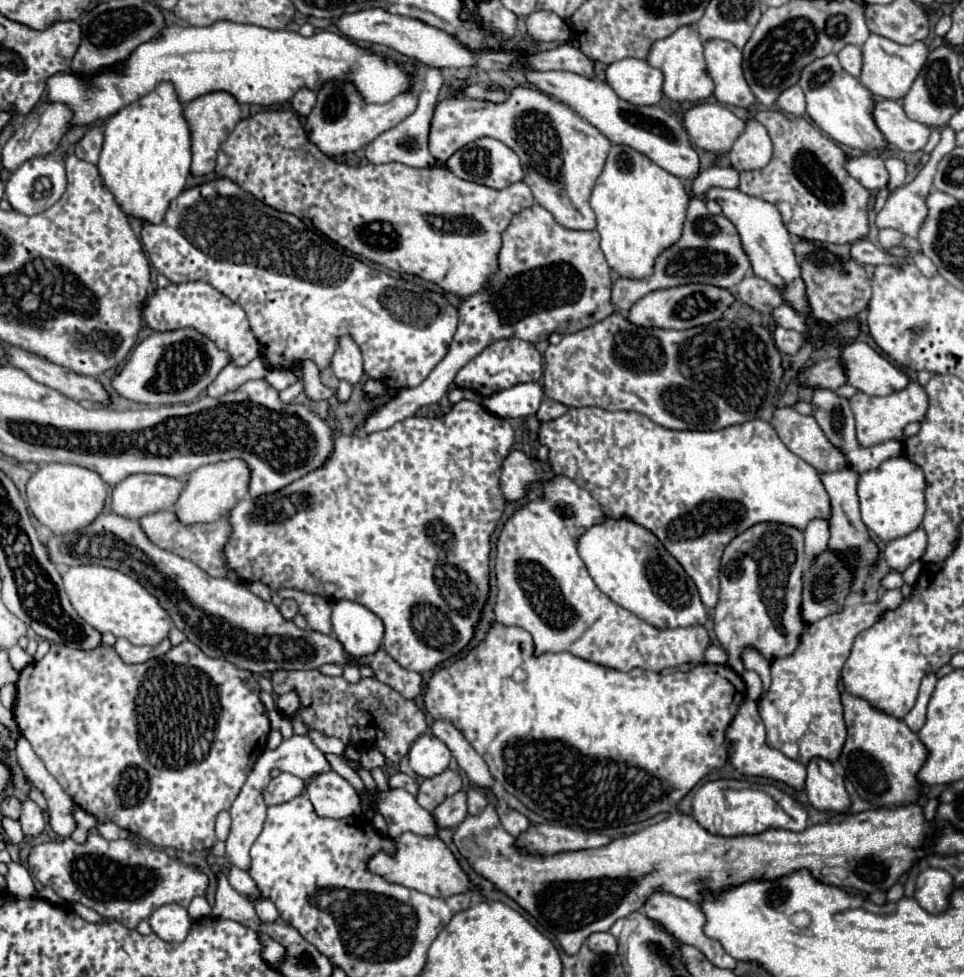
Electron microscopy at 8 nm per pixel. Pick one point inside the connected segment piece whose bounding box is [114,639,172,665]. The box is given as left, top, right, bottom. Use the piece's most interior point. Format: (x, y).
(128, 653)

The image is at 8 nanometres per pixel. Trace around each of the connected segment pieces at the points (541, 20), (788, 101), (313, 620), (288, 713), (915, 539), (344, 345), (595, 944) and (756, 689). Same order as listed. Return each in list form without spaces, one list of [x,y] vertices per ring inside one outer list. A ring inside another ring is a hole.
[[[534,11],[526,19],[528,35],[538,43],[566,43],[570,39],[570,27],[562,17],[552,11]]]
[[[794,85],[790,89],[786,89],[780,97],[778,97],[778,107],[784,111],[784,113],[790,113],[790,115],[796,115],[796,117],[802,117],[806,113],[806,99],[804,99],[804,91],[800,89],[800,85]]]
[[[280,589],[278,595],[282,599],[292,597],[296,599],[300,613],[306,617],[308,627],[320,633],[332,633],[332,623],[330,623],[330,613],[332,613],[332,601],[320,597],[320,595],[312,595],[312,593],[300,593],[296,589]]]
[[[290,691],[290,693],[282,695],[282,697],[278,697],[276,705],[278,705],[278,709],[280,709],[280,713],[282,713],[284,717],[292,717],[294,711],[298,709],[300,701],[298,701],[298,695],[296,695],[294,691]]]
[[[920,527],[912,533],[908,533],[906,537],[888,541],[888,545],[884,549],[884,559],[890,565],[890,569],[902,573],[910,563],[922,559],[924,551],[926,551],[926,533]]]
[[[348,335],[340,339],[340,345],[332,357],[330,367],[338,379],[346,379],[350,385],[360,383],[360,379],[364,377],[362,353],[360,353],[358,345]]]
[[[592,933],[586,939],[586,945],[596,953],[616,953],[618,943],[610,933]]]
[[[744,671],[744,673],[742,673],[742,679],[744,679],[744,683],[746,683],[746,695],[756,701],[756,699],[762,695],[762,681],[760,681],[758,673],[754,673],[754,671]]]

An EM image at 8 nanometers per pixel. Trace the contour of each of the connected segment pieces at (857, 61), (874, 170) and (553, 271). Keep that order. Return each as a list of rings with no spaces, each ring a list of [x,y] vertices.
[[[846,45],[840,53],[838,53],[838,59],[840,59],[840,65],[854,77],[860,75],[862,71],[862,51],[860,47],[856,45]]]
[[[876,155],[846,159],[846,171],[870,191],[878,191],[888,185],[888,171],[884,167],[884,159]]]
[[[534,205],[514,215],[502,241],[498,275],[494,275],[480,293],[460,301],[458,331],[446,357],[418,387],[402,389],[394,399],[378,405],[362,425],[366,433],[388,429],[416,415],[420,407],[438,403],[456,373],[494,341],[518,337],[522,341],[540,343],[546,341],[550,333],[576,333],[614,313],[610,301],[612,277],[600,249],[598,231],[564,229],[544,207]]]

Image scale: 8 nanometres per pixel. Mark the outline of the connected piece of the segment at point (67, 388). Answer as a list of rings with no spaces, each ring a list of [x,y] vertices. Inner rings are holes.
[[[4,345],[4,347],[6,347],[6,355],[12,367],[26,371],[34,381],[60,391],[68,399],[74,399],[74,401],[86,399],[86,401],[100,403],[100,405],[110,403],[110,395],[98,379],[72,373],[60,365],[54,365],[32,353],[26,353],[24,349],[10,347],[10,345]]]

